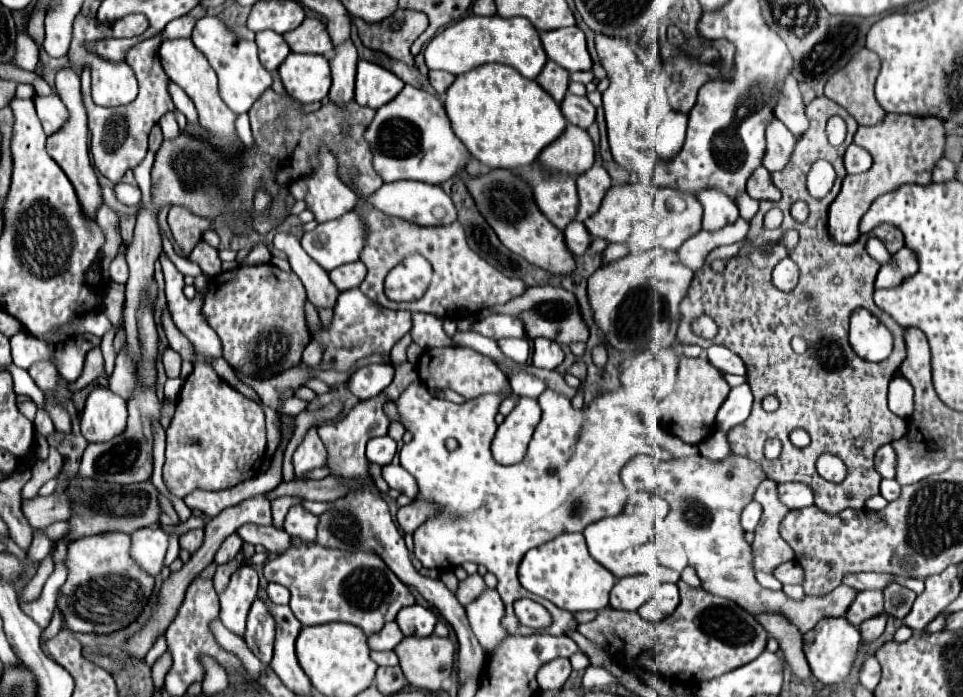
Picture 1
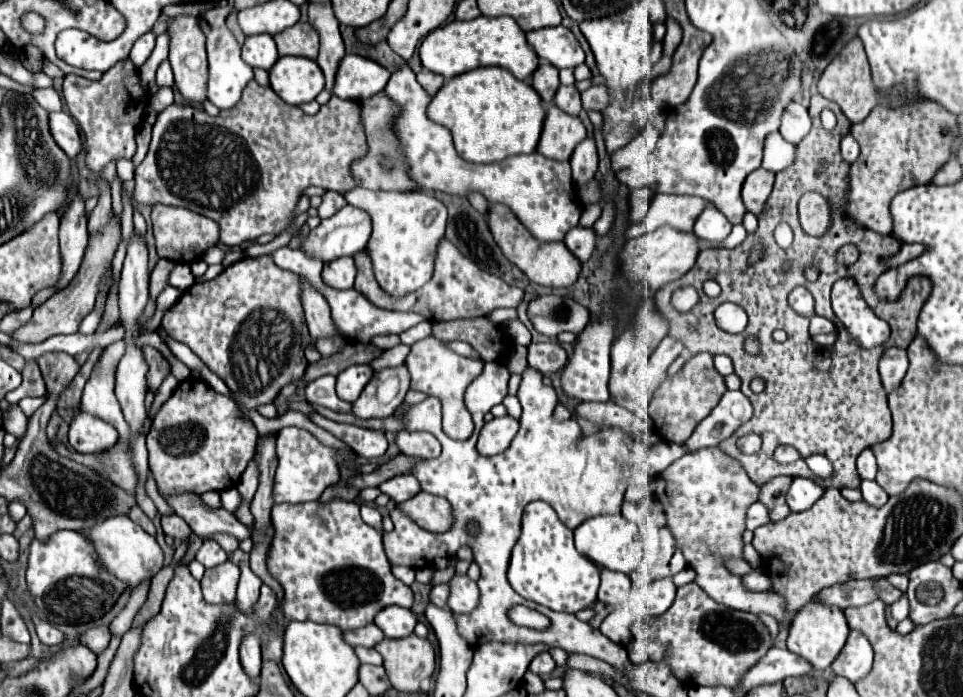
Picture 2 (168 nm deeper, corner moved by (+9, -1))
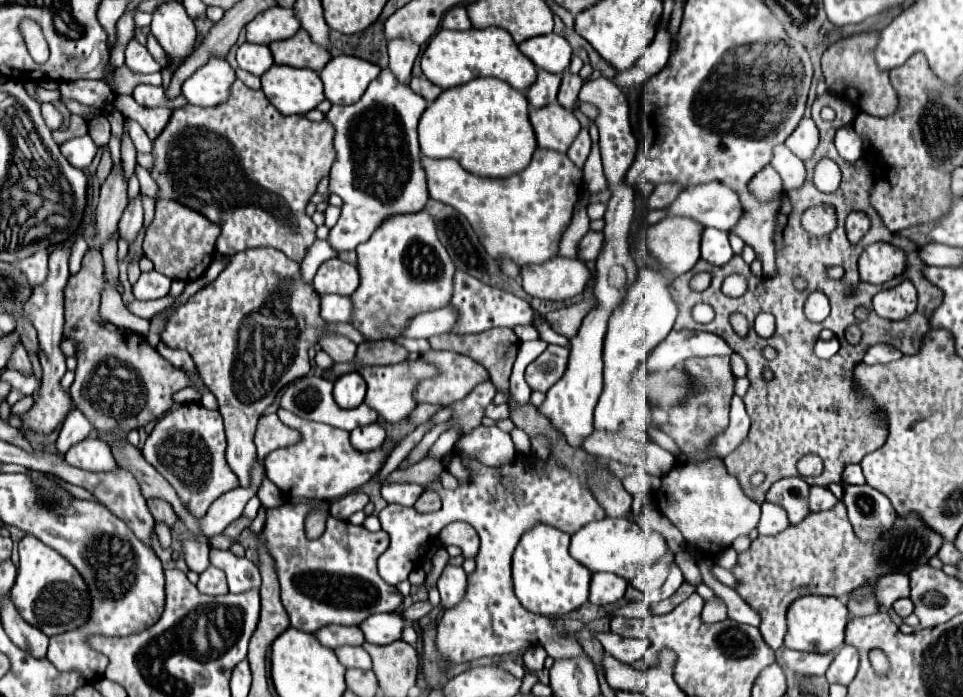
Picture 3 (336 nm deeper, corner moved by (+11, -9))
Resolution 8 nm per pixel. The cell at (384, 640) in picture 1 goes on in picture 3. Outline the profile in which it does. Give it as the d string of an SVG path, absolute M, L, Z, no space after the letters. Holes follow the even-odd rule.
M332 625L332 627L322 627L314 635L324 647L330 647L330 649L338 649L342 645L356 647L356 645L366 643L360 627L336 627L336 625Z

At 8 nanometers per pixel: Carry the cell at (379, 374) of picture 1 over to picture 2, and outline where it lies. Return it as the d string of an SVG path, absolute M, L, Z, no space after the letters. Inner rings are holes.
M350 365L346 371L342 371L336 377L336 393L340 399L354 403L366 383L372 379L374 369L370 365Z

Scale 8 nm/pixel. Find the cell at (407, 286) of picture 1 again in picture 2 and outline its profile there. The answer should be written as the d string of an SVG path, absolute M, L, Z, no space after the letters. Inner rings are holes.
M354 187L344 193L346 201L360 207L372 217L372 237L366 243L366 251L372 259L374 277L378 285L396 297L408 295L432 279L436 247L444 237L446 207L434 195L426 191L368 191Z

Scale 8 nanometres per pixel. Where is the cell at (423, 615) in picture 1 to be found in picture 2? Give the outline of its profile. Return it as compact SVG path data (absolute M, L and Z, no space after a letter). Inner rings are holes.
M390 605L390 607L384 607L374 617L374 623L382 629L384 637L400 639L400 637L412 635L414 625L416 625L416 615L410 609L402 609L398 605Z

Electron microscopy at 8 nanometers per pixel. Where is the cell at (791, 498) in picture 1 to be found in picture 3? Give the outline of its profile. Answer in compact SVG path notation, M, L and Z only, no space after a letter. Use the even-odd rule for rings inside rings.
M810 487L810 495L808 495L808 509L812 513L816 511L824 511L828 507L832 507L838 499L832 495L832 491L828 487Z

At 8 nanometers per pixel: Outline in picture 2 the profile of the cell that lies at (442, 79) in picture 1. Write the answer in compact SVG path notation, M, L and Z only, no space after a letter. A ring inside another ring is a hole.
M422 69L422 71L418 73L418 83L426 89L426 93L428 93L430 97L434 97L434 95L438 93L438 89L442 87L444 77L442 77L442 75L436 75L436 73L432 73L432 71Z

